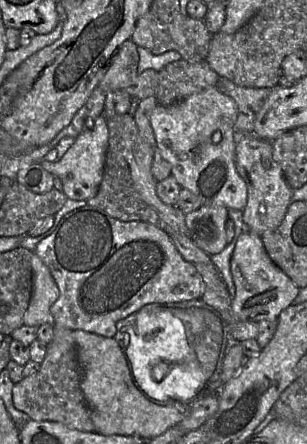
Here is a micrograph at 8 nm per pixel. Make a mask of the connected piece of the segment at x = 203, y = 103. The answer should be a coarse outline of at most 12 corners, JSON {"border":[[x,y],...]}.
{"border":[[211,87],[150,116],[202,205],[243,211],[236,102]]}

